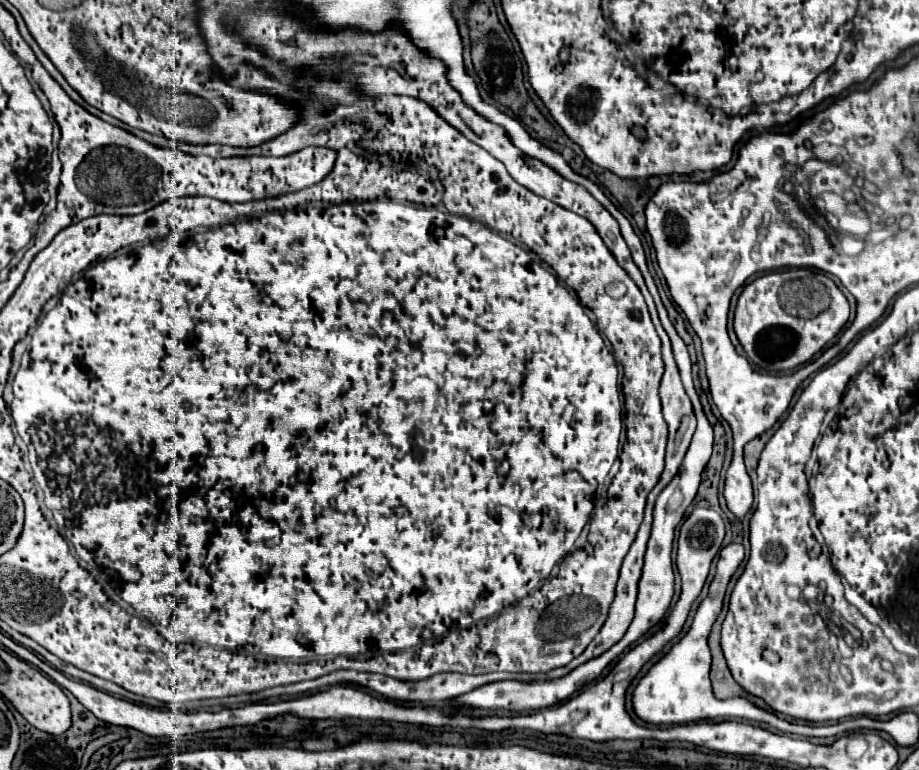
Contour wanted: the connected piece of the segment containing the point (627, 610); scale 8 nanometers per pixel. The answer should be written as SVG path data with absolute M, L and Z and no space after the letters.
M655 484L655 488L649 492L649 496L647 496L647 506L645 506L645 518L643 518L643 524L639 526L639 530L637 530L637 536L635 536L635 540L633 540L633 544L631 544L631 548L629 548L629 552L627 552L627 556L625 556L625 560L623 560L623 566L621 566L621 574L619 574L619 582L617 582L617 590L615 590L615 600L611 602L611 608L609 608L609 616L607 616L607 620L605 620L605 624L603 624L603 628L599 630L599 634L593 638L593 642L589 644L589 648L579 656L579 658L575 658L571 664L575 664L575 668L579 666L579 664L583 664L583 662L587 662L587 660L591 660L591 658L597 658L599 654L603 654L603 652L607 652L613 644L617 644L617 640L627 632L627 628L629 628L629 624L631 624L631 620L633 620L633 608L635 608L635 598L637 598L637 582L639 582L639 578L641 578L641 568L643 568L643 554L645 554L645 544L647 544L647 540L649 540L649 532L651 532L651 522L653 522L653 516L651 516L651 512L653 512L653 504L655 504L655 498L657 498L657 494L661 492L663 488L659 486L659 484Z

